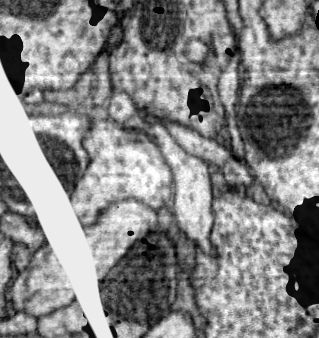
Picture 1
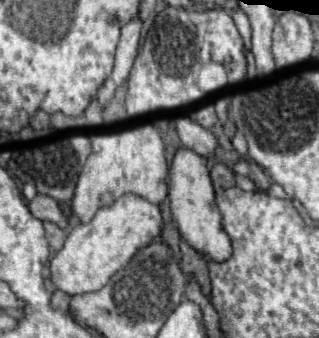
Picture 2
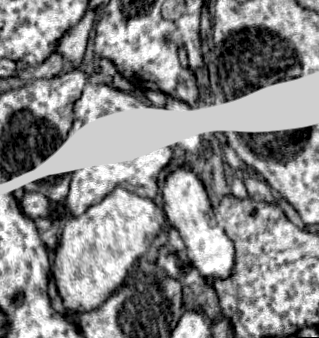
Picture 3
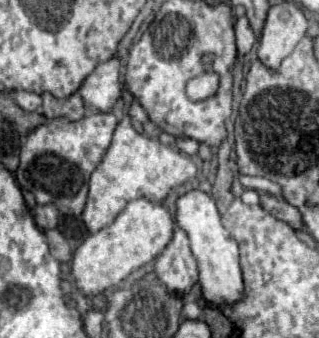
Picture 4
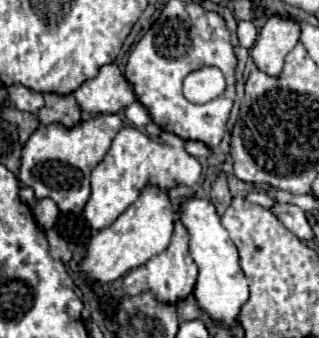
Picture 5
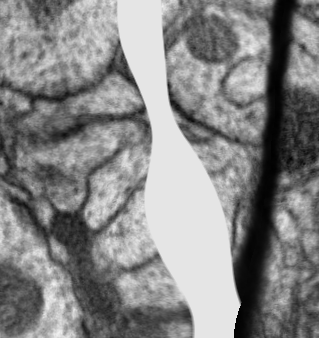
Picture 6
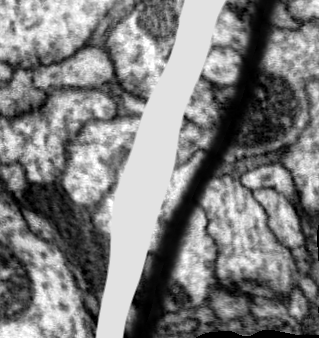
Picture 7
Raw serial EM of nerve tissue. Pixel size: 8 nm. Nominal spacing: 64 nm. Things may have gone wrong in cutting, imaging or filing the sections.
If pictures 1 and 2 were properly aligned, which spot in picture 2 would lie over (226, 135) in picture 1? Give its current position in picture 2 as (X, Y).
(226, 125)

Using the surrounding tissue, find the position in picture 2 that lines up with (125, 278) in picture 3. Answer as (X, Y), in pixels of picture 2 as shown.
(125, 267)

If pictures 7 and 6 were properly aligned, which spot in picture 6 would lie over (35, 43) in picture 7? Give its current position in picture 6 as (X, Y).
(62, 72)

